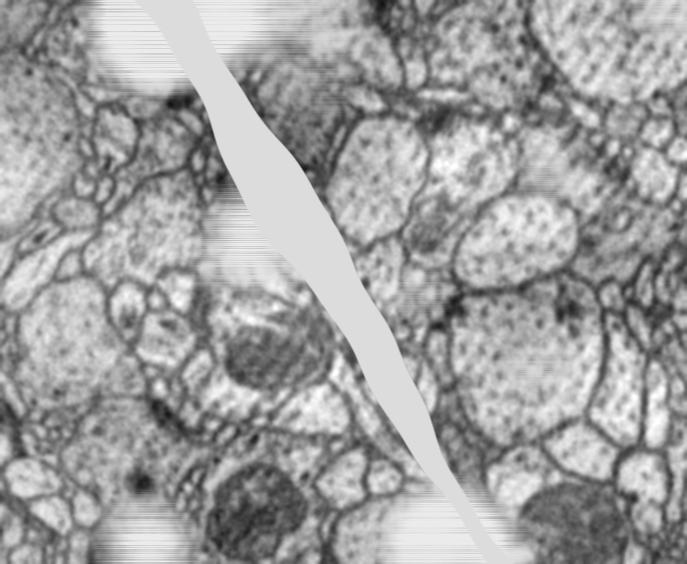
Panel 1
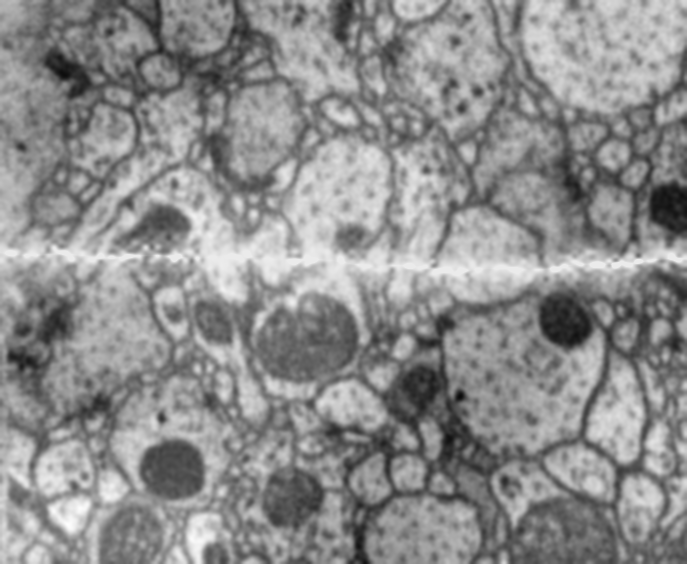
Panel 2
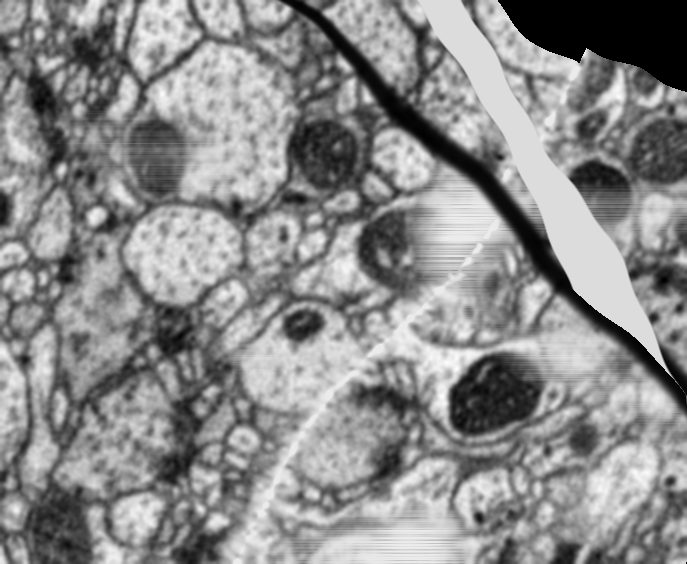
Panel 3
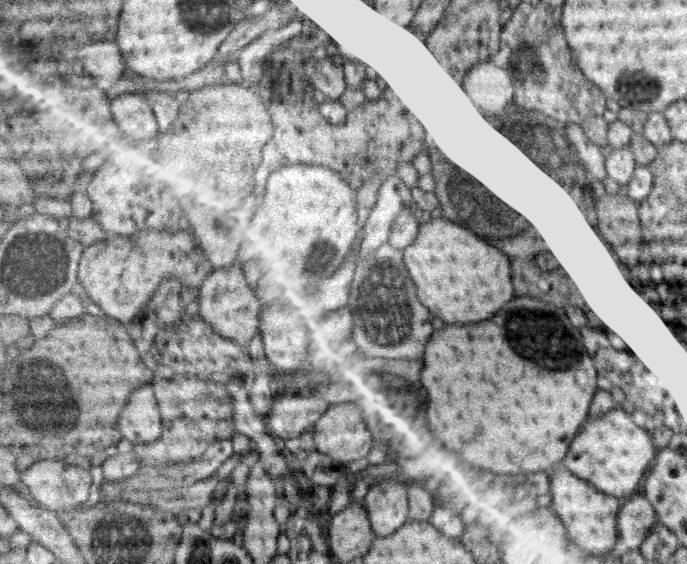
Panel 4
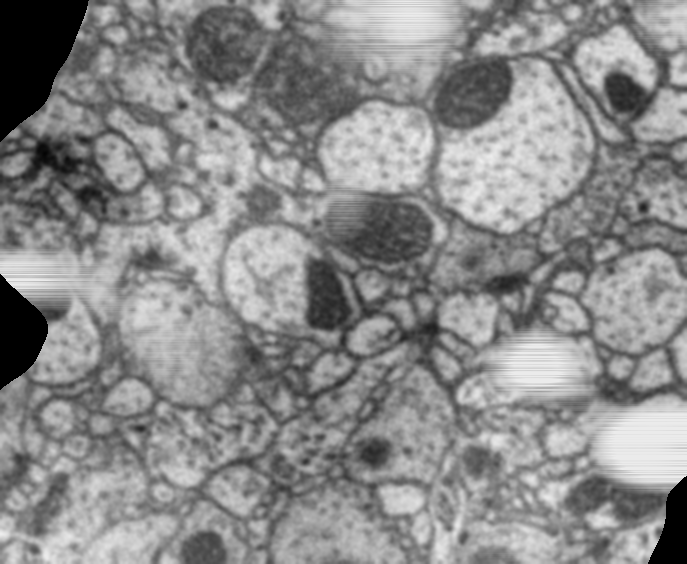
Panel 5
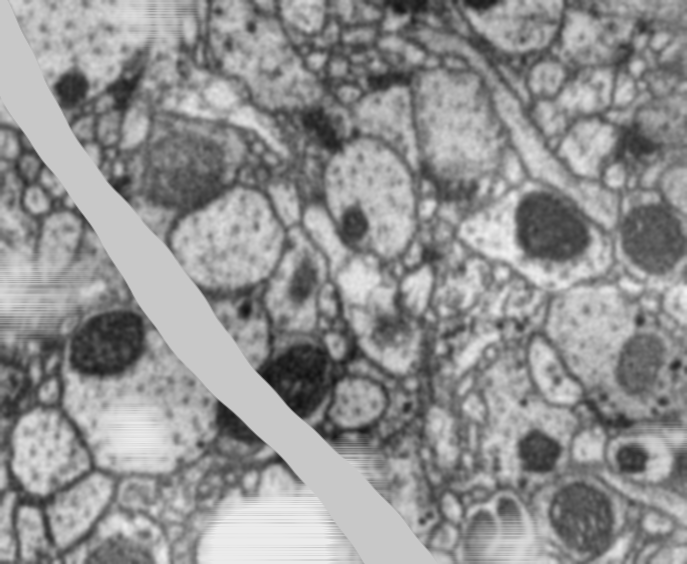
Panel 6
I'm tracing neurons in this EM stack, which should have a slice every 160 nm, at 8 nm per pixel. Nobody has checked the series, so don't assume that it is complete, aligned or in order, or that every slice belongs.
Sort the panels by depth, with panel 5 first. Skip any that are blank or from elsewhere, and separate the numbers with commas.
5, 4, 6, 3, 2, 1

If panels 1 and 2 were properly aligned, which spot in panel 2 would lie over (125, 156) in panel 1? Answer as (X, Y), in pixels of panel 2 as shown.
(131, 146)

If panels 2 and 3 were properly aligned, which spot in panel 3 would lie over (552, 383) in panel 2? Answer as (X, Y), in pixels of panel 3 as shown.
(200, 108)

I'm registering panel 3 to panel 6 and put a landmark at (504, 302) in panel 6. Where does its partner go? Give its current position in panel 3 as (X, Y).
(498, 311)

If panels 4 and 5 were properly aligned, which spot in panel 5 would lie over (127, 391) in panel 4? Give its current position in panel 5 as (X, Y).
(353, 507)

